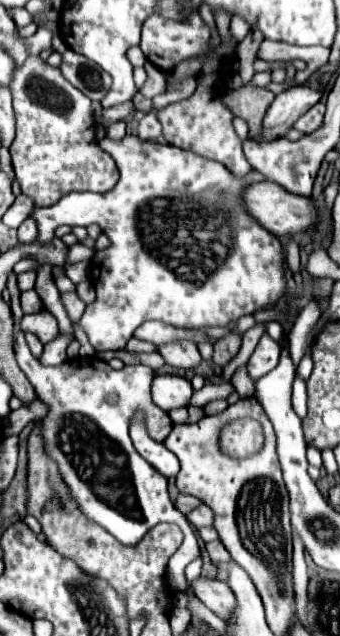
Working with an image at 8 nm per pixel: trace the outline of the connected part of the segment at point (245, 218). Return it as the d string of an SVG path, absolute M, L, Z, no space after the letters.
M125 135L121 141L101 139L99 147L107 151L121 173L117 185L109 193L71 191L55 205L33 209L39 227L39 241L49 243L59 225L99 225L111 245L97 251L91 259L91 281L97 289L97 299L87 305L79 325L87 333L95 351L125 349L135 329L149 319L165 321L175 327L225 327L231 321L251 315L279 301L285 293L283 277L283 247L279 239L259 227L241 207L241 189L255 181L265 181L257 171L245 179L235 179L229 171L211 159L193 151L177 149L169 143L141 141L135 135Z

